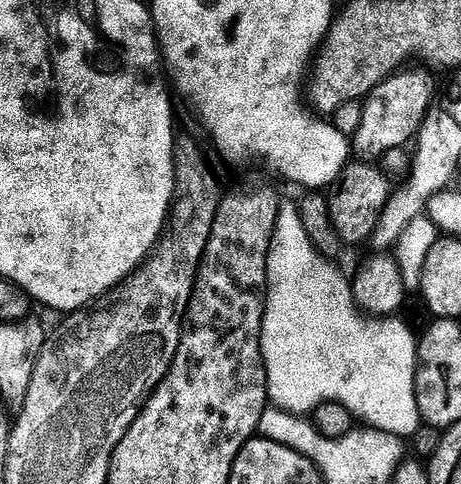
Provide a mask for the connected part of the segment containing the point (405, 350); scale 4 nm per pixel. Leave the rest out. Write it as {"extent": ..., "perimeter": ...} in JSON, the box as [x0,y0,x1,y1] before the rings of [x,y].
{"extent":[263,198,421,438],"perimeter":[[[287,198],[280,201],[277,214],[277,226],[273,234],[273,242],[269,250],[267,263],[267,298],[263,306],[263,361],[267,371],[267,395],[274,407],[294,414],[311,414],[322,404],[340,404],[350,410],[356,421],[362,422],[366,427],[376,428],[400,438],[408,438],[421,428],[419,407],[415,397],[415,365],[417,363],[417,336],[411,333],[411,328],[399,318],[372,318],[364,314],[359,305],[355,303],[355,295],[351,293],[352,281],[343,277],[341,269],[328,257],[323,256],[313,246],[313,242],[305,233],[304,224],[300,220],[298,203]]]}

